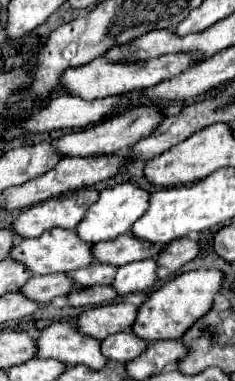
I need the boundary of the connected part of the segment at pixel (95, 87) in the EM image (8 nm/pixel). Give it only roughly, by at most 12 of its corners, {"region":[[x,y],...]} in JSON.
{"region":[[190,56],[64,70],[60,88],[84,100],[150,88],[194,64]]}

